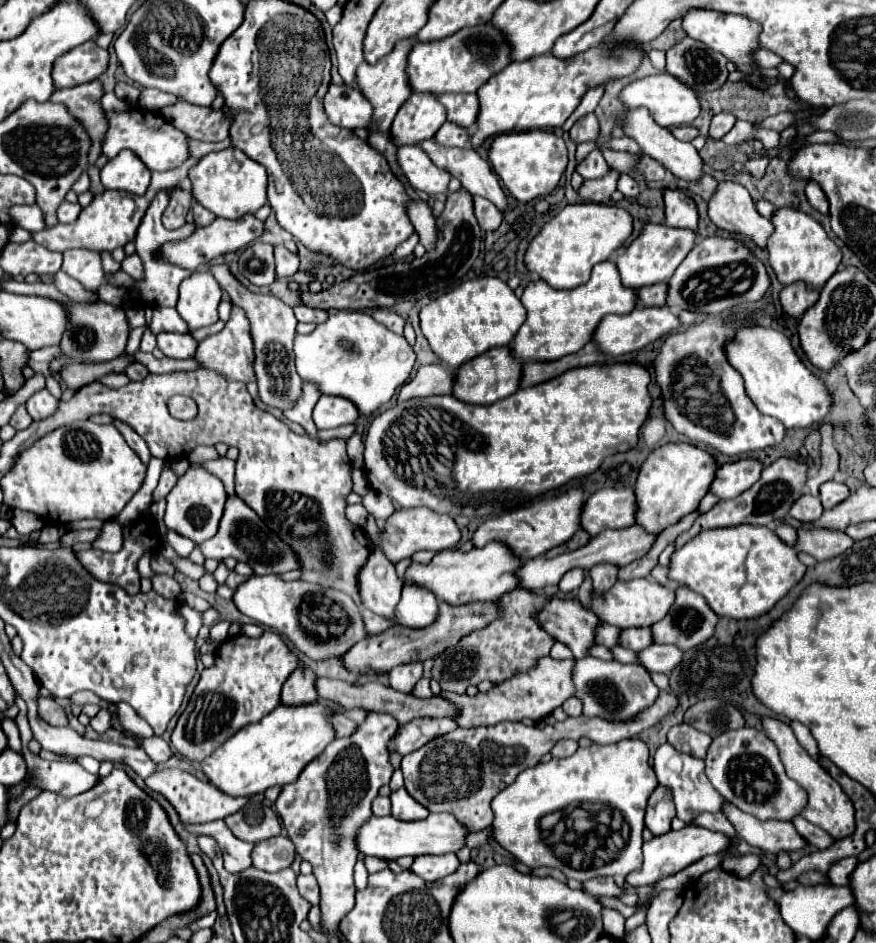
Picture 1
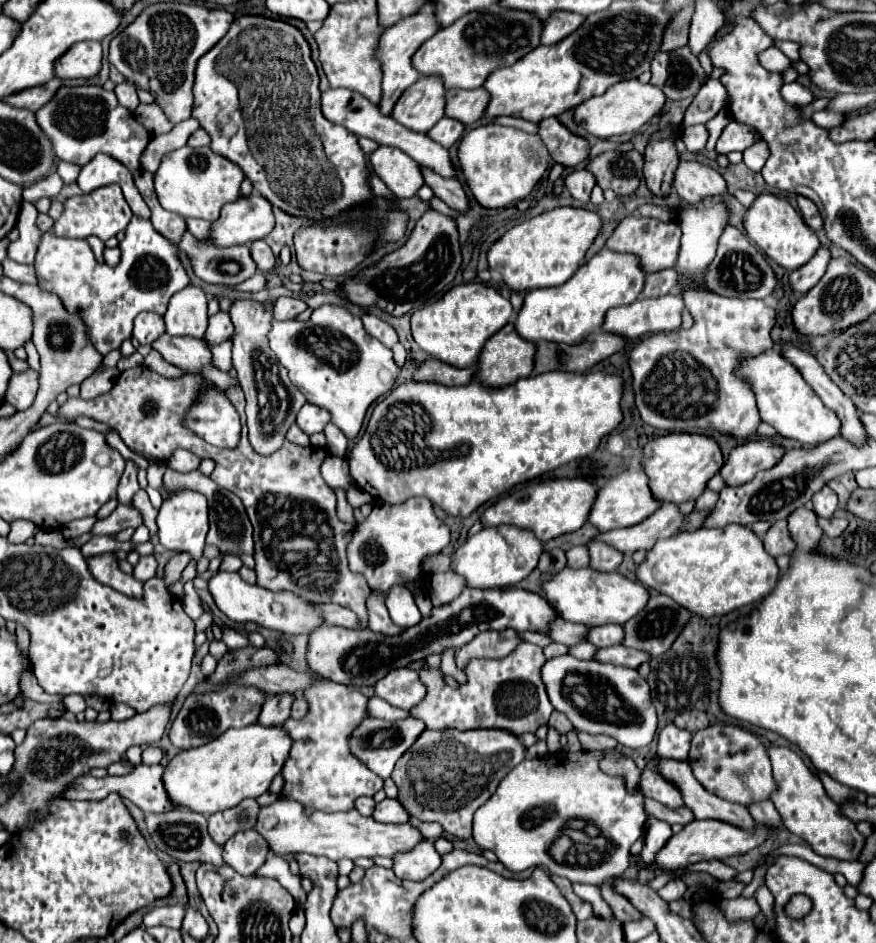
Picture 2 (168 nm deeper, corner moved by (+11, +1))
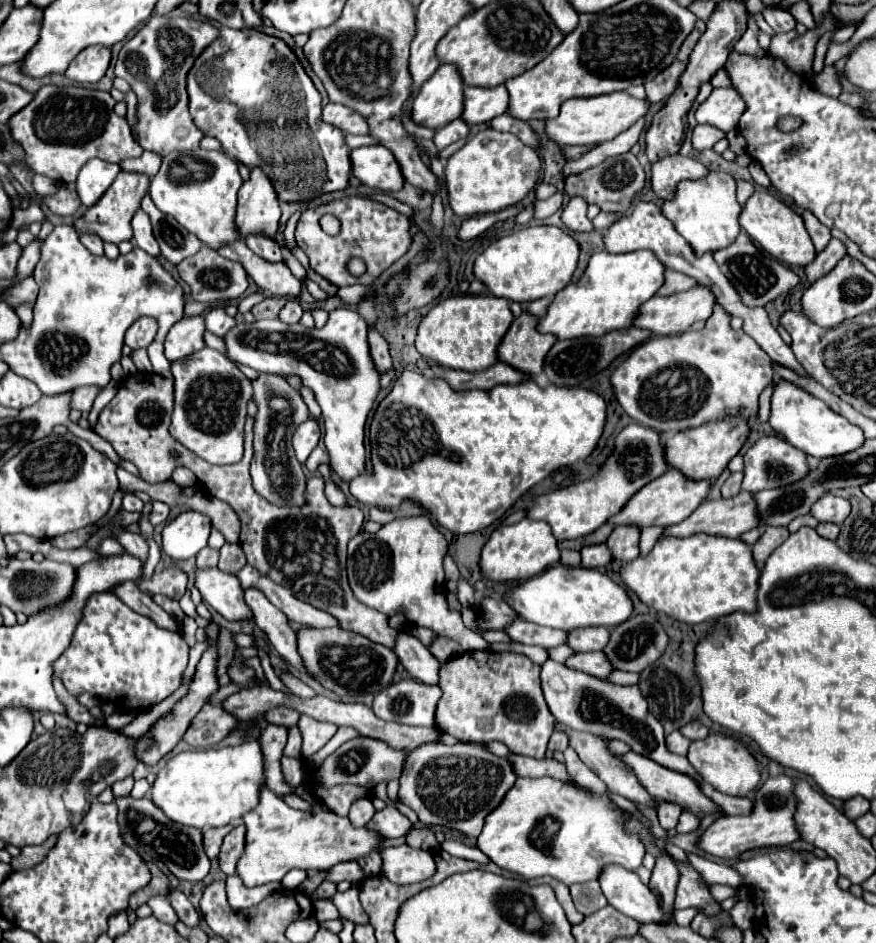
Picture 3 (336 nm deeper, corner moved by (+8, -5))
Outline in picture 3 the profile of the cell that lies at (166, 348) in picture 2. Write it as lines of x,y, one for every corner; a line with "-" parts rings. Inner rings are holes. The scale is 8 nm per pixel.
209,347
195,351
187,359
179,359
179,363
171,363
171,373
175,379
171,435
213,465
239,463
243,457
247,401
251,399
249,379
227,357

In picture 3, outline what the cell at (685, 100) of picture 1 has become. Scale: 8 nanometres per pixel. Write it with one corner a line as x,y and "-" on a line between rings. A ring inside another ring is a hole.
617,91
611,95
599,95
593,99
569,99
561,105
561,113
555,119
547,119
547,139
561,145
597,145
615,139
619,133
627,131
637,119
649,111
647,99
635,99
627,91

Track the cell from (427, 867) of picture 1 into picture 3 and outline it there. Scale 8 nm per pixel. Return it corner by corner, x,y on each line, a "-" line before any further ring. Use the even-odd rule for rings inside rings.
401,845
401,847
387,847
383,853
383,875
387,875
387,879
395,885
411,885
411,883
419,883
423,879
431,879
431,875
435,875
435,861
433,855
421,849
411,849
409,845

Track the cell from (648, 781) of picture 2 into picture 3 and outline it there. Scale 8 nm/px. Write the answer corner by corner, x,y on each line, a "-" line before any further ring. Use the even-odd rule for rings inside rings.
667,801
661,803
659,809
657,809
661,827
663,827
663,829
673,829
673,827
677,825
677,819
679,819
681,811
683,811
683,809
681,809
679,805
675,805
675,803
667,803

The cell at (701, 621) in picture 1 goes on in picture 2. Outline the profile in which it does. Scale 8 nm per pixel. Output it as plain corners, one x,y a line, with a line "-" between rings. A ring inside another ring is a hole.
652,595
644,607
644,611
636,613
636,617
632,617
630,621
626,621
624,627
624,639
622,645
630,647
630,649
638,649
638,651
646,651
650,657
658,657
662,653
666,653
672,645
672,641
676,639
676,635
680,633
680,629
686,625
690,613
676,605
670,597
664,595

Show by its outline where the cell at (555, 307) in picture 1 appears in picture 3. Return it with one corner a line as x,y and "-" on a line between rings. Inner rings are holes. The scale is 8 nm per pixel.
609,251
595,253
589,259
583,277
555,295
537,329
539,333
549,333
557,339
575,339
599,337
629,327
639,305
651,299
663,285
663,271
665,267
655,259
655,255
651,255
651,251
633,251
623,255
613,255

